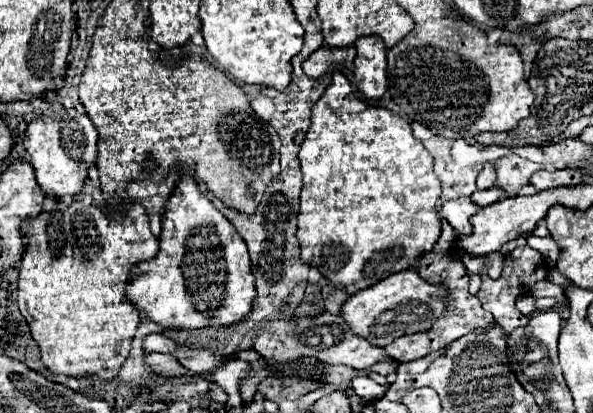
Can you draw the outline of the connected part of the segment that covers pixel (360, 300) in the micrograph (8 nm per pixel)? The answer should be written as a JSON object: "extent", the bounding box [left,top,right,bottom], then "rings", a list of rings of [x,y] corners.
{"extent":[340,269,446,347],"rings":[[[406,269],[398,275],[390,275],[390,279],[382,279],[382,283],[376,283],[366,291],[358,291],[358,295],[352,295],[342,305],[340,317],[350,325],[354,335],[364,337],[370,345],[386,347],[396,337],[428,331],[430,325],[444,313],[444,307],[446,289],[426,283],[416,269]]]}

